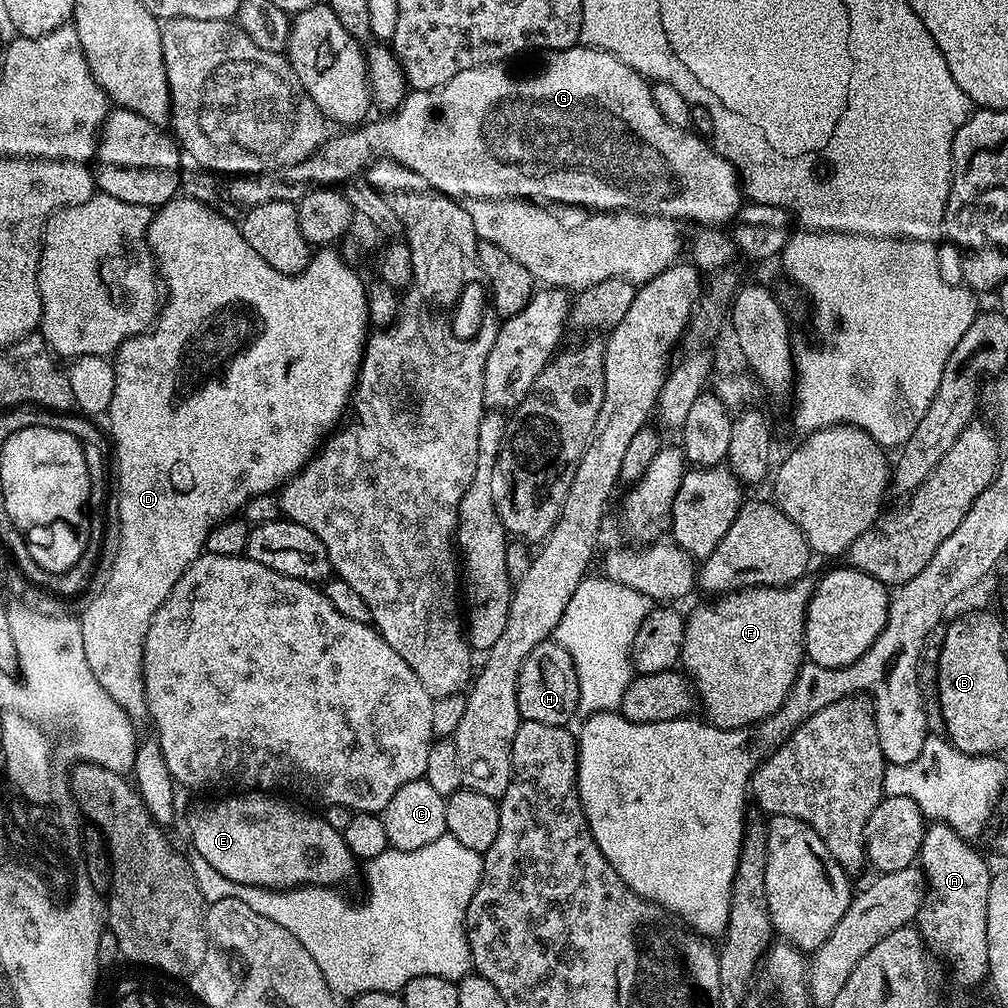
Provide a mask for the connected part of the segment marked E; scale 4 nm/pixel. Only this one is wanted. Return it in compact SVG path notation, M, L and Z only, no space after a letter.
M244 790L239 794L228 794L225 800L208 798L205 804L200 804L188 816L188 828L192 831L191 847L218 874L226 874L239 884L258 886L259 888L275 888L287 890L310 884L321 886L340 886L343 880L348 880L356 872L358 861L350 854L344 841L344 833L334 830L330 822L324 820L323 815L307 812L304 808L295 808L287 804L287 799L276 794L269 794L259 790Z

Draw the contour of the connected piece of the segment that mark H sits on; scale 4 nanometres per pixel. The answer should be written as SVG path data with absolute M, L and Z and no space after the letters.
M555 639L543 640L522 662L522 670L516 683L516 697L521 720L546 722L547 724L569 723L568 719L576 716L578 706L578 674L574 662L566 650Z

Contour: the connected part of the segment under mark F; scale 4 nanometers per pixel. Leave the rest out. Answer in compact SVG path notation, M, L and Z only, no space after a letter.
M801 578L792 584L778 588L742 588L738 592L729 592L721 595L717 604L700 604L692 613L687 613L684 622L684 645L680 655L680 664L689 681L694 685L698 693L698 704L704 707L703 719L715 728L751 728L752 725L770 718L786 702L786 698L792 689L794 678L798 674L800 665L805 663L806 653L804 650L804 619L808 613L808 603L812 597L813 581Z

